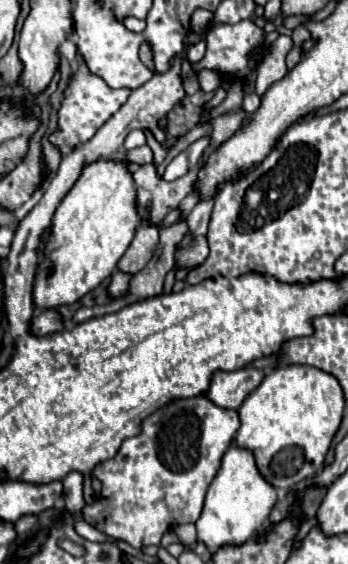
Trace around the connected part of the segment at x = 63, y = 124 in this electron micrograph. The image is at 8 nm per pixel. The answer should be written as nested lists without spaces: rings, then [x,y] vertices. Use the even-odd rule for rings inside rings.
[[[78,56],[78,70],[70,74],[68,86],[64,90],[64,98],[58,110],[58,132],[50,134],[48,140],[54,144],[58,150],[72,150],[84,142],[88,142],[96,130],[114,114],[120,110],[120,106],[128,100],[130,88],[110,88],[100,76],[92,74],[88,66],[84,64],[82,56]]]

